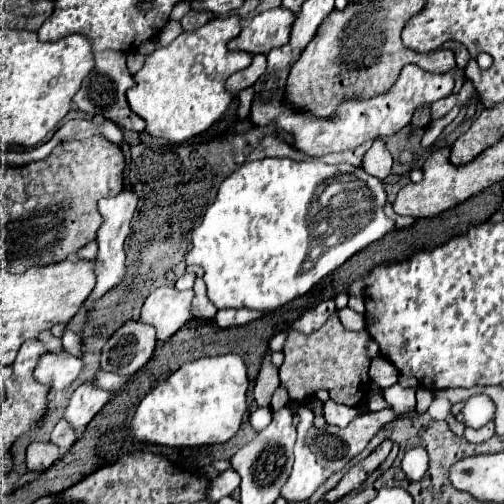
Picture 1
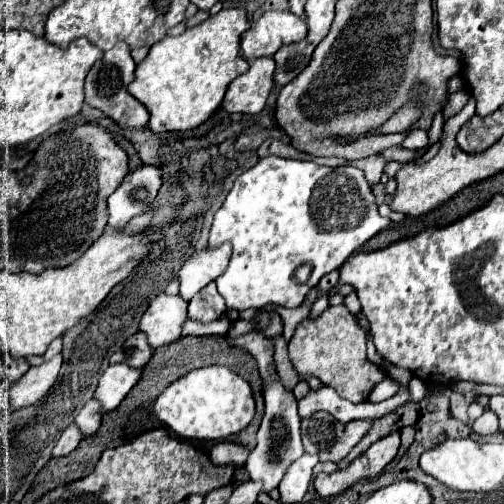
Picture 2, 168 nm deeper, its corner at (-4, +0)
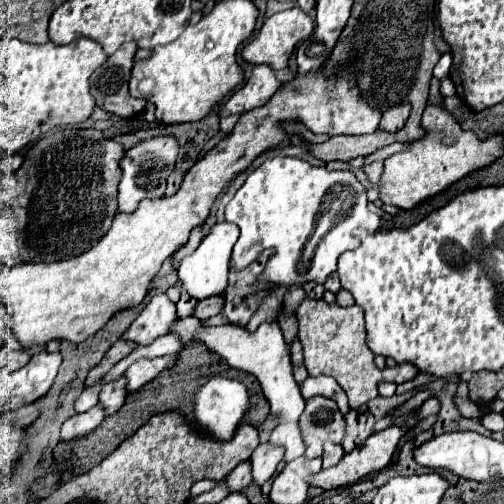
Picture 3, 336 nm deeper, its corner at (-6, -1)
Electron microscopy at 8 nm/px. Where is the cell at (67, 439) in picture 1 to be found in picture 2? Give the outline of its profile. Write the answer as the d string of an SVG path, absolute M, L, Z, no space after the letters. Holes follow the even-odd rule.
M91 398L83 410L77 414L75 418L75 424L81 428L81 432L85 436L91 436L97 432L99 424L101 424L101 416L103 416L103 410L101 410L101 402L95 402L95 398Z

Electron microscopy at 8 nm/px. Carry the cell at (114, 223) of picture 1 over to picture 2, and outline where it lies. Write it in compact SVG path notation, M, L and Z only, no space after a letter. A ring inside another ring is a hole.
M141 164L139 168L127 172L119 188L107 198L107 228L123 228L133 216L141 214L155 200L161 182L161 170L153 164Z

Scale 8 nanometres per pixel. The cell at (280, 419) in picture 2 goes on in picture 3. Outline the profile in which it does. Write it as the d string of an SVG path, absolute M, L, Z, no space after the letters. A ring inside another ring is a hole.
M263 323L253 333L249 333L247 329L243 329L239 325L205 327L203 331L199 331L199 335L195 339L205 343L211 351L219 353L231 367L253 373L259 379L263 395L271 405L271 419L275 421L275 429L271 431L269 443L285 449L283 463L289 463L291 459L305 455L307 447L305 447L305 443L301 439L301 431L299 431L299 417L305 409L305 401L299 391L299 385L293 379L293 365L291 365L291 357L289 357L289 347L283 341L279 323Z

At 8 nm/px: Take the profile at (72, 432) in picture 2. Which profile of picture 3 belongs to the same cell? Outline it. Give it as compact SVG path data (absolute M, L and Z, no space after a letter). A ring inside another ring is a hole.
M99 405L91 407L85 413L77 413L77 415L69 417L63 423L63 427L61 427L61 439L63 441L73 441L73 439L87 437L103 419L105 419L105 415L103 415L103 409Z

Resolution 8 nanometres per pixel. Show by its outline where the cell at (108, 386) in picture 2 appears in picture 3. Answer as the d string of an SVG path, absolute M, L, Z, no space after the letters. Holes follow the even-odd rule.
M167 355L167 357L155 357L155 359L139 359L133 365L129 365L127 371L123 373L127 393L133 393L145 383L149 383L151 379L155 379L165 367L175 363L175 359L177 355Z

